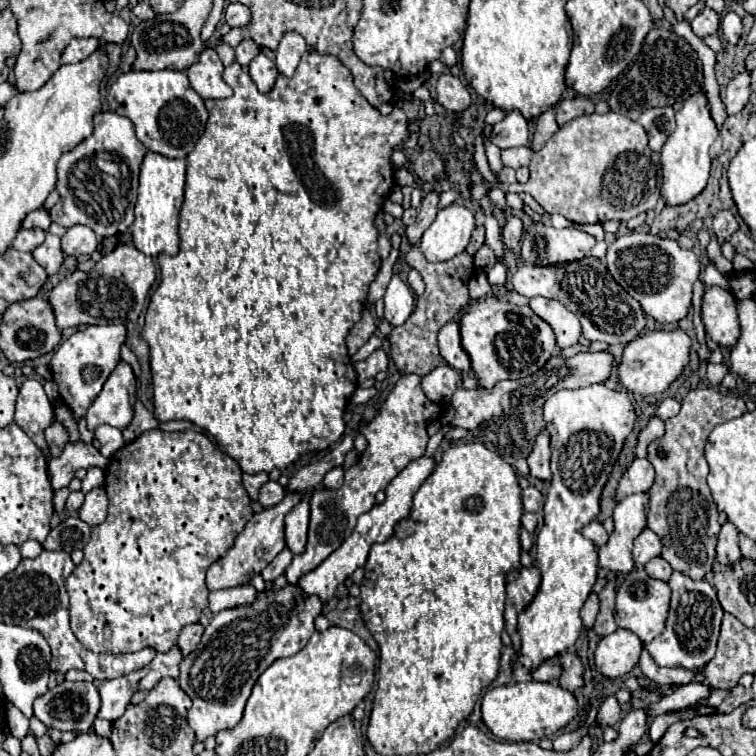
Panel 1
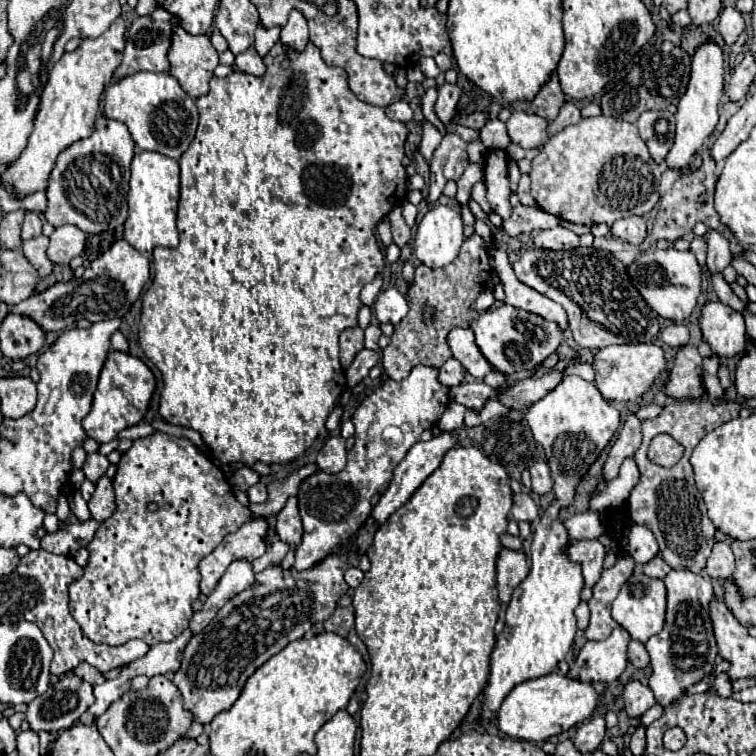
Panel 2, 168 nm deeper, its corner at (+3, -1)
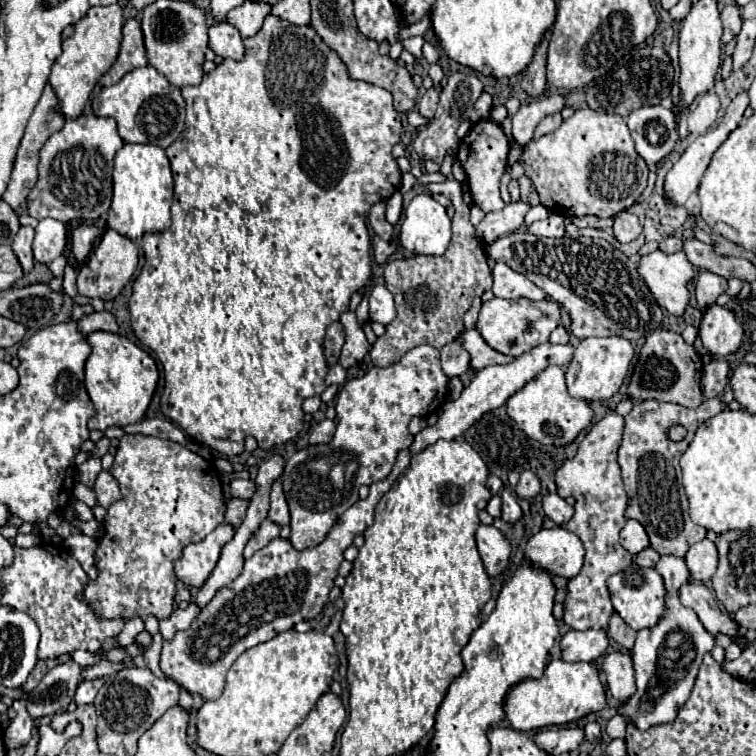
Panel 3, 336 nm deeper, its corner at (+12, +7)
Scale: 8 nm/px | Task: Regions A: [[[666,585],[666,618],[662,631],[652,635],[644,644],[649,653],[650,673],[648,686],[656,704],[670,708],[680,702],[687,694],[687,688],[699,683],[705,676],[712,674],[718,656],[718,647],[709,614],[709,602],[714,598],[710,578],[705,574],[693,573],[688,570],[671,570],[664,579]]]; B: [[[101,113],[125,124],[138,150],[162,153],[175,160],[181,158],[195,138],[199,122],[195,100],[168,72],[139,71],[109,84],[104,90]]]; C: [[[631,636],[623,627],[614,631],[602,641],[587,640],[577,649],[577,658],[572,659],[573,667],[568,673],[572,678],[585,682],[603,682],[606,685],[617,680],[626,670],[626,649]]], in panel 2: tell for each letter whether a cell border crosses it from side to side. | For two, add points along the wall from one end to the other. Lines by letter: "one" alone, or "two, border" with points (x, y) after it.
A: one
B: one
C: one

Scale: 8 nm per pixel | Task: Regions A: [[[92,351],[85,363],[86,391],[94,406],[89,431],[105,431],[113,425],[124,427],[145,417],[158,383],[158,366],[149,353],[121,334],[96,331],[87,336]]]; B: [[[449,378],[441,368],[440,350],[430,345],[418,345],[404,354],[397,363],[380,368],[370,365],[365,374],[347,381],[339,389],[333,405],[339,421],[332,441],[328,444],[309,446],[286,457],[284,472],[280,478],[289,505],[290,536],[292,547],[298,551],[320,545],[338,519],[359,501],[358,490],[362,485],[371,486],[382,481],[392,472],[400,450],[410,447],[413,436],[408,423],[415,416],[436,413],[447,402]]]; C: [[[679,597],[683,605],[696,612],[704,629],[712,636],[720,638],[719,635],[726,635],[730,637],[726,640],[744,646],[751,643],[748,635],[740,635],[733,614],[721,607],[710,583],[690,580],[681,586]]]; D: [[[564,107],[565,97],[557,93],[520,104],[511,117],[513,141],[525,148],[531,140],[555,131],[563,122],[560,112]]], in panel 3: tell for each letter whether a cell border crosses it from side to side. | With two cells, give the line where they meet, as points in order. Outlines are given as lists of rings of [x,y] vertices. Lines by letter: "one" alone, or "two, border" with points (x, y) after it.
A: one
B: one
C: one
D: two, border (559, 112), (551, 112), (535, 127), (533, 139)

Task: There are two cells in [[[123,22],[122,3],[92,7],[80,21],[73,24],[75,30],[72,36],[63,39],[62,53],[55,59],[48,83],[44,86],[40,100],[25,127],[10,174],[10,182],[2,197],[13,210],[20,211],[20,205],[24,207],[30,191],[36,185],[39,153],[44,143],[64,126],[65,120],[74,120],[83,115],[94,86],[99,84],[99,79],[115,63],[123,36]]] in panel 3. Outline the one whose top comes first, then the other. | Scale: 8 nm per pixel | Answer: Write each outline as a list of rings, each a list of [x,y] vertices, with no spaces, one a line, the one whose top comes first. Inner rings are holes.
[[[123,5],[92,7],[80,21],[73,24],[74,33],[61,43],[62,53],[54,61],[50,71],[48,85],[56,96],[56,111],[65,120],[77,119],[83,115],[94,86],[115,63],[122,39]]]
[[[50,85],[44,86],[43,93],[34,107],[32,116],[29,118],[28,124],[25,127],[25,132],[20,140],[20,146],[18,146],[17,154],[10,174],[10,182],[7,185],[6,191],[4,191],[2,200],[6,201],[10,207],[15,211],[20,211],[27,201],[30,191],[35,187],[37,182],[37,167],[39,165],[39,153],[42,150],[44,143],[47,139],[56,131],[59,131],[64,126],[65,117],[59,115],[56,111],[56,96]]]

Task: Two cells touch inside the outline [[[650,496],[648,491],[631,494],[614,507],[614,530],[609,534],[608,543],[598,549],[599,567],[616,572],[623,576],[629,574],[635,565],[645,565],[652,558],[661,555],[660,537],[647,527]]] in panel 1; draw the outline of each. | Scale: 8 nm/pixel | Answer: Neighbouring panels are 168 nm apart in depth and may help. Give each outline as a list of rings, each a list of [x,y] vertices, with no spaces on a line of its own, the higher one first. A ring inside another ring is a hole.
[[[648,491],[631,494],[614,507],[614,530],[608,543],[598,549],[599,567],[623,576],[635,568],[632,554],[635,538],[647,528]]]
[[[648,527],[638,535],[633,543],[633,558],[635,565],[645,565],[652,558],[661,555],[662,541],[660,537],[648,529]]]

